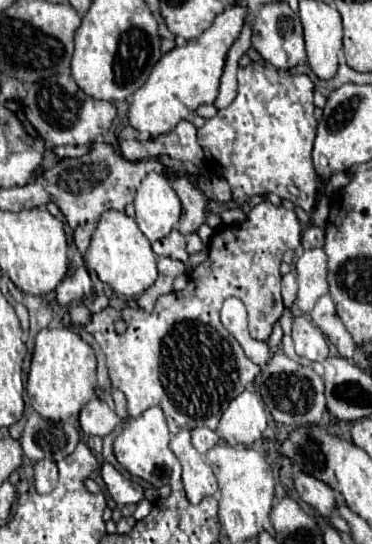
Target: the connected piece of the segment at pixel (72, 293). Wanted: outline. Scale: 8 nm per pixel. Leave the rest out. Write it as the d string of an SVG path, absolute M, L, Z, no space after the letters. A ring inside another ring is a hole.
M79 268L73 276L67 276L55 288L55 294L57 294L59 306L67 306L71 302L83 300L85 296L91 294L91 278L89 278L89 272L85 268Z

